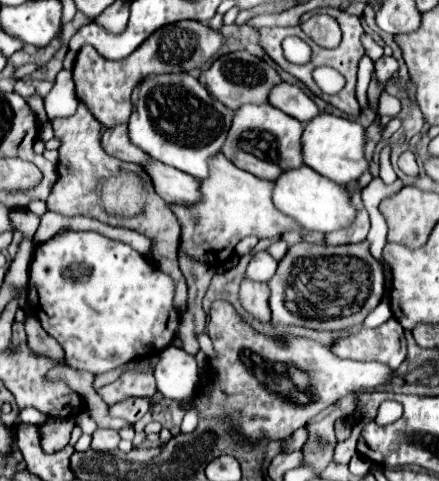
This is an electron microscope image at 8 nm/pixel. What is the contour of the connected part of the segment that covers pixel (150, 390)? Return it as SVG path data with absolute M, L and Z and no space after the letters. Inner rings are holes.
M140 358L138 368L122 374L114 384L98 390L100 398L112 406L126 398L152 398L156 394L156 380L150 358Z

